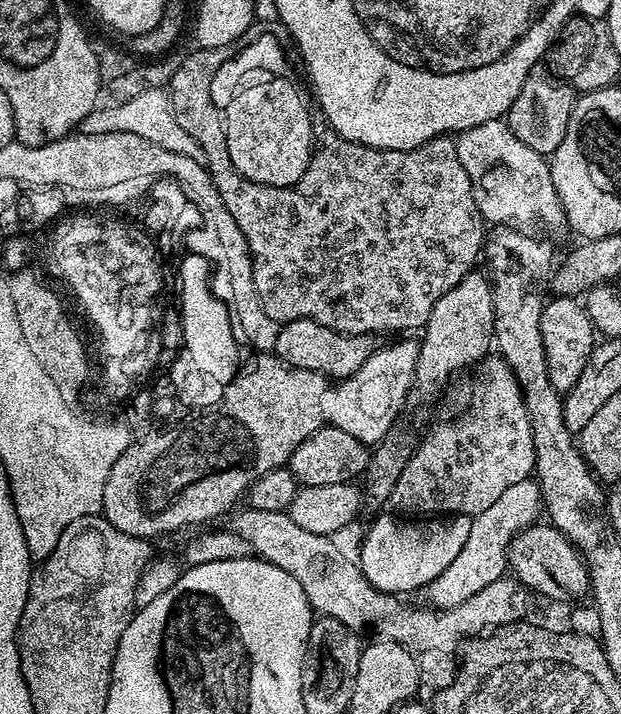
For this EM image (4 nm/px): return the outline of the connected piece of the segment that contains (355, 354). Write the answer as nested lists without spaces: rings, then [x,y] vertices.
[[[292,320],[280,325],[274,352],[289,368],[314,370],[329,378],[343,378],[354,374],[358,366],[372,356],[378,347],[376,340],[375,335],[347,336],[345,332],[327,328],[313,320]]]

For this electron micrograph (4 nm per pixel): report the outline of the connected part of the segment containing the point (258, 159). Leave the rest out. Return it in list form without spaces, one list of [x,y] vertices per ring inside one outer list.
[[[258,37],[241,52],[239,49],[234,60],[235,63],[245,64],[244,68],[248,72],[263,68],[278,77],[260,80],[242,89],[228,105],[223,105],[226,150],[230,150],[230,162],[234,162],[234,170],[250,178],[250,182],[290,188],[294,182],[298,182],[298,178],[302,178],[312,157],[314,116],[308,113],[308,104],[299,86],[290,77],[284,76],[288,72],[288,64],[274,37]]]

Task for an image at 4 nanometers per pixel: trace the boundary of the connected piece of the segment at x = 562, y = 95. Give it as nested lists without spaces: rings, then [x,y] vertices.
[[[537,66],[530,70],[526,82],[522,82],[522,90],[518,90],[518,98],[514,98],[506,114],[506,123],[510,130],[514,130],[514,138],[526,142],[530,150],[538,150],[538,154],[548,158],[554,150],[558,150],[558,146],[562,146],[562,138],[566,138],[566,126],[576,102],[571,84],[565,84],[553,76],[547,67]]]

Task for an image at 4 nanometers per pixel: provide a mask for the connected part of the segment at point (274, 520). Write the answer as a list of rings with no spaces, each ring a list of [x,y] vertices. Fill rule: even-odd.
[[[244,506],[231,513],[230,527],[250,542],[253,553],[259,559],[278,566],[278,570],[286,570],[286,574],[302,586],[313,613],[334,618],[361,637],[398,642],[413,654],[452,652],[469,638],[527,617],[524,615],[528,612],[530,592],[515,578],[490,582],[486,590],[478,590],[478,594],[453,608],[415,608],[399,595],[370,586],[359,563],[349,553],[343,552],[333,537],[302,530],[302,526],[290,519],[287,512]]]

